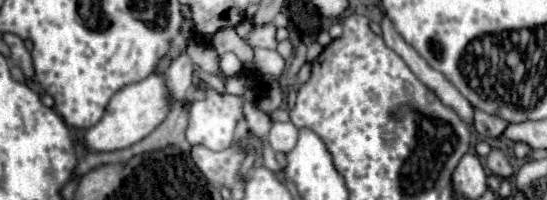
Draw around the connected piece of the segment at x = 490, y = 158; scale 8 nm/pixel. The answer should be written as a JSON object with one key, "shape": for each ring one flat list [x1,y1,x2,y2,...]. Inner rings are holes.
{"shape":[[492,148,492,152,486,156,486,166,500,178,510,178,512,176,512,166,510,166,508,158,496,148]]}

